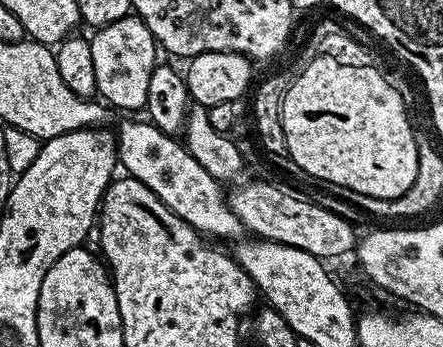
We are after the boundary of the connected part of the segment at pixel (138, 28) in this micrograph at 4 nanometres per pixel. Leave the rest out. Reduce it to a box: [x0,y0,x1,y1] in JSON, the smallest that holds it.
[89,16,159,111]

